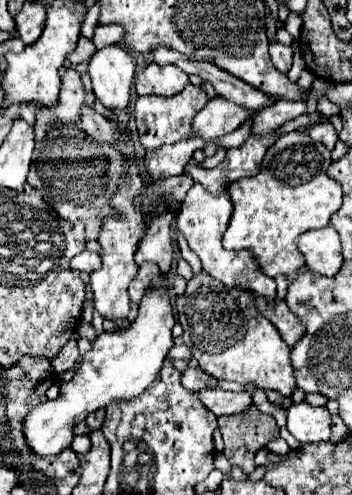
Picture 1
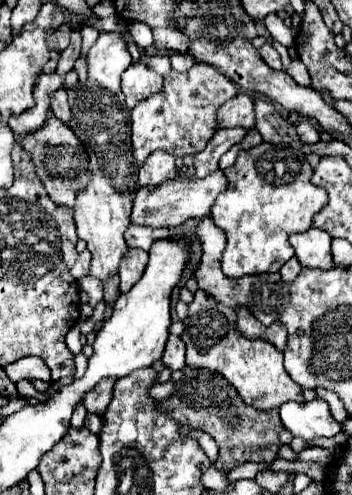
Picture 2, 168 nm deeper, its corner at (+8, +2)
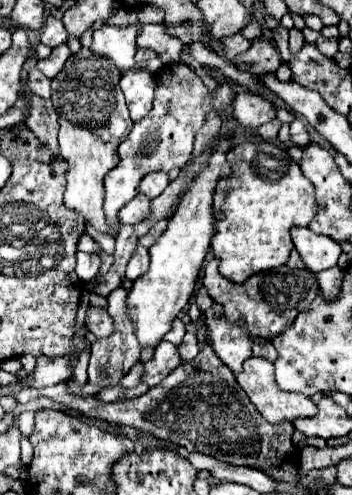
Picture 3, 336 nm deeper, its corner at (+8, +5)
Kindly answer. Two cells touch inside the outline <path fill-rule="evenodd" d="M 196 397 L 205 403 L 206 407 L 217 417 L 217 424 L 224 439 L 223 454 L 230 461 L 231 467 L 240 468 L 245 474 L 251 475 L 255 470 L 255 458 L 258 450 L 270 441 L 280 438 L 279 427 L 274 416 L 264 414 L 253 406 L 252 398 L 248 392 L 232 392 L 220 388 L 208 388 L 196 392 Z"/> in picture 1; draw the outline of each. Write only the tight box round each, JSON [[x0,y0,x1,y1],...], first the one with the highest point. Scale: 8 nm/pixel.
[[195,388,253,417],[217,406,281,475]]

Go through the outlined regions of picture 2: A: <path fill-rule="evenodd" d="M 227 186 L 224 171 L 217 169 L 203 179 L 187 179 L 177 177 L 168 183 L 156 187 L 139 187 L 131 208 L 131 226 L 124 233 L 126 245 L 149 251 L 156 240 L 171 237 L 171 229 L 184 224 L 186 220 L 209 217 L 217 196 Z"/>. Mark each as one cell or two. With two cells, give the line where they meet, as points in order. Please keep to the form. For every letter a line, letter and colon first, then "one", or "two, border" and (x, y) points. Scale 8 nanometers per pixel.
A: two, border (131, 224), (151, 227), (170, 229)

